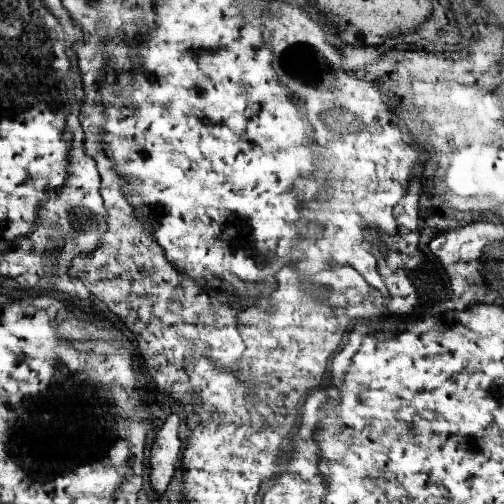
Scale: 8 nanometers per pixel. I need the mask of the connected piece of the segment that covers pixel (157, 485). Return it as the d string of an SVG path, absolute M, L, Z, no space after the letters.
M175 412L169 414L167 422L159 428L157 438L153 442L153 448L151 448L151 456L149 456L151 474L149 474L149 480L151 480L157 494L165 492L173 472L179 466L179 458L181 458L179 424L181 424L179 416Z

